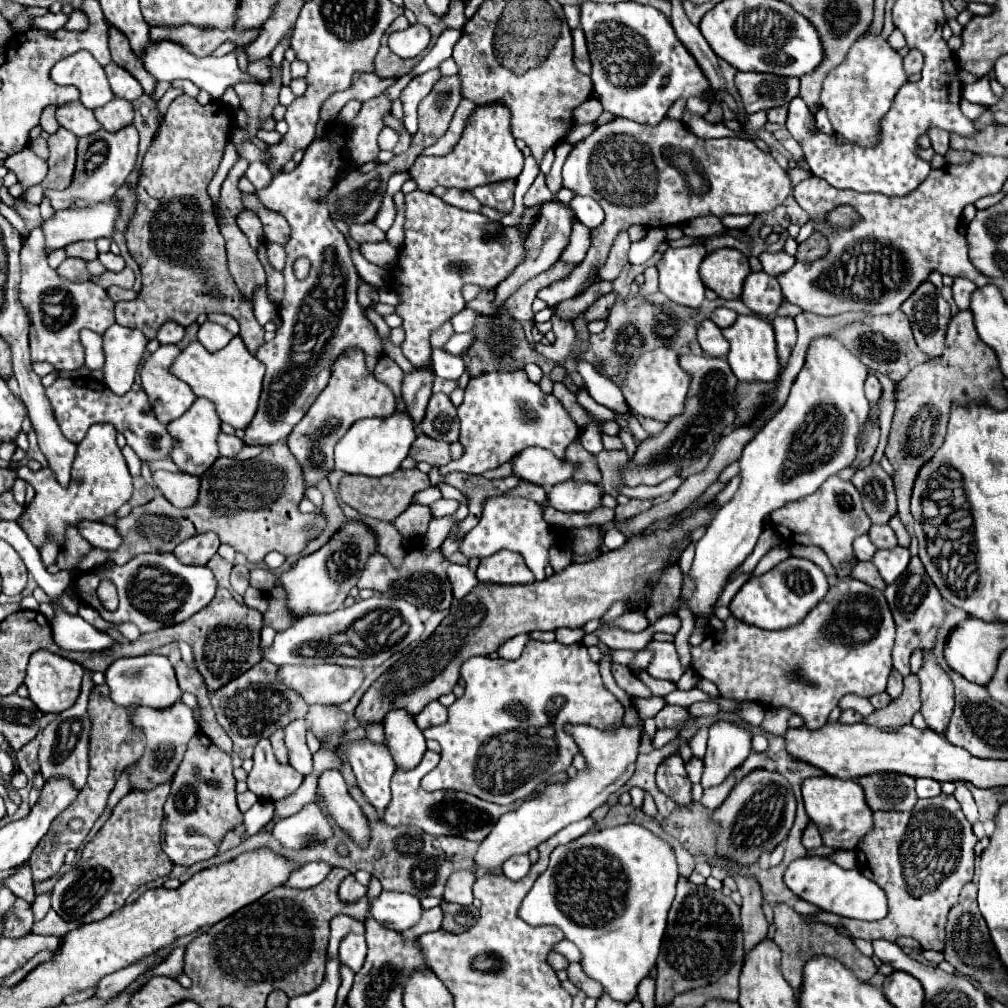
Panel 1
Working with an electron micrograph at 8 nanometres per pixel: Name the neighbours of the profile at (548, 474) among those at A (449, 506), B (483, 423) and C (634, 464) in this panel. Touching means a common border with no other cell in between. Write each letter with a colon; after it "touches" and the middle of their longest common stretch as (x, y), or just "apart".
A: apart
B: touches (540, 447)
C: apart

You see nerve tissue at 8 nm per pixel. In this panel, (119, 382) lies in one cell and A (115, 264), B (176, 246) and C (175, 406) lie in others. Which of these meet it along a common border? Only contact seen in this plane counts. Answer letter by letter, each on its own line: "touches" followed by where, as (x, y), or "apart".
A: apart
B: touches (134, 328)
C: touches (139, 369)

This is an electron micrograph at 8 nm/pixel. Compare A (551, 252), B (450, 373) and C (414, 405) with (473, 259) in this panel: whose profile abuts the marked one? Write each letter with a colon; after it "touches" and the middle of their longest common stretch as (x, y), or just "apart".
A: touches (518, 264)
B: touches (432, 360)
C: touches (423, 370)

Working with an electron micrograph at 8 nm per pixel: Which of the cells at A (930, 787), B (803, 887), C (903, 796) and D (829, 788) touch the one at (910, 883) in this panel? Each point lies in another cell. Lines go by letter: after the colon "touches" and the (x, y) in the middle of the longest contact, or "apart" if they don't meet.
A: touches (930, 797)
B: touches (861, 919)
C: touches (897, 810)
D: touches (869, 833)

